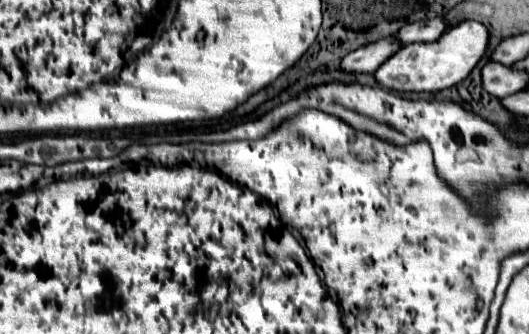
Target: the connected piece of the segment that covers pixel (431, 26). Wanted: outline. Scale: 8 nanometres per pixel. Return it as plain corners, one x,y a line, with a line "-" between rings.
436,17
436,19
408,23
398,33
394,33
394,37
402,45
410,45
410,43
430,43
430,41
438,39
444,31
446,31
444,21
440,17

